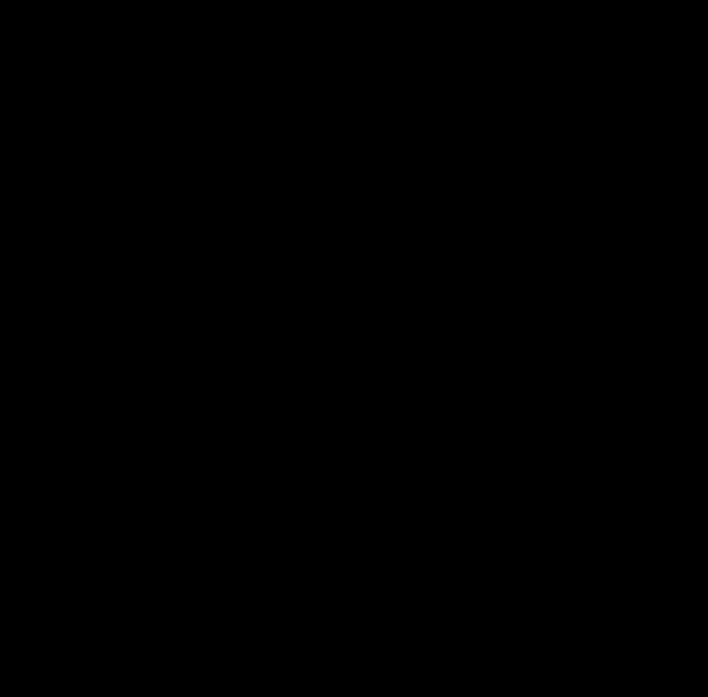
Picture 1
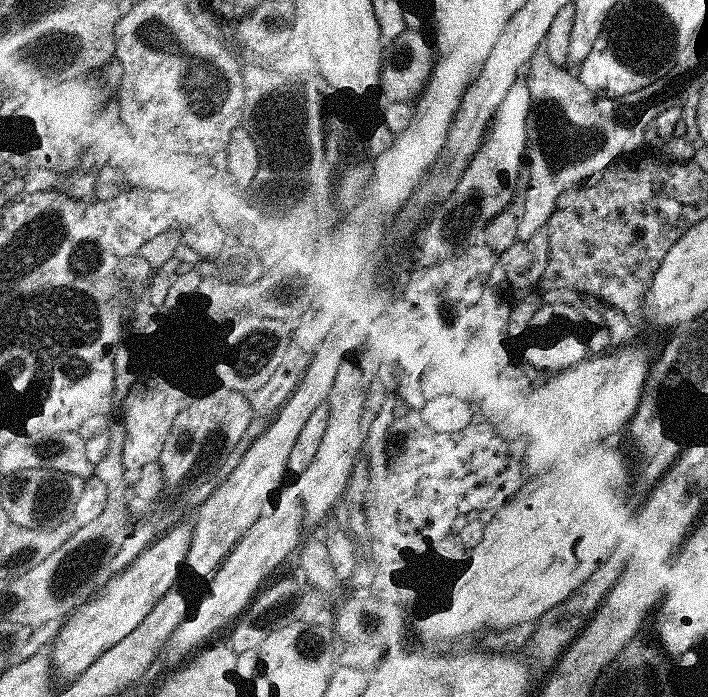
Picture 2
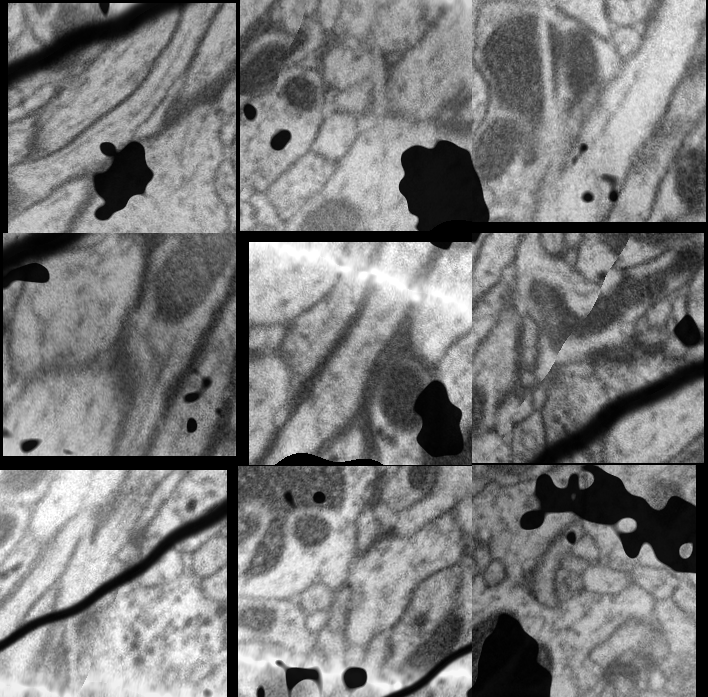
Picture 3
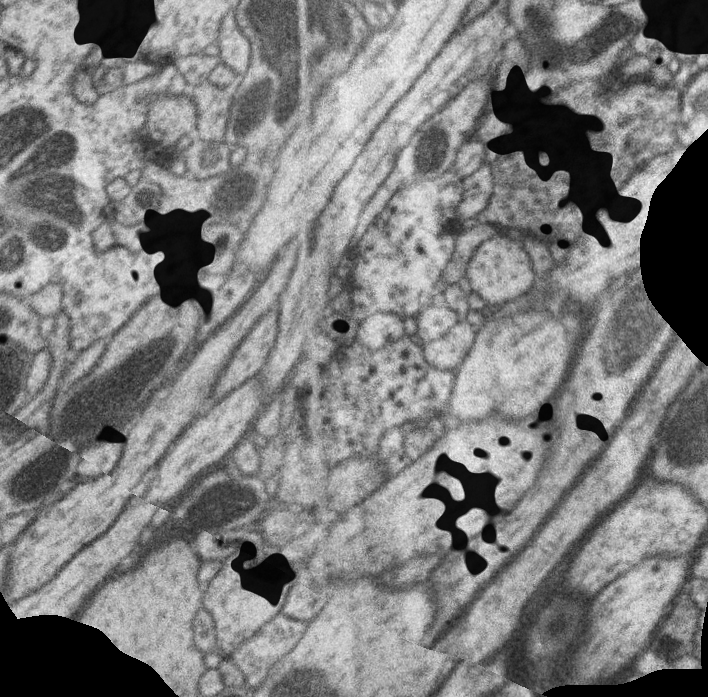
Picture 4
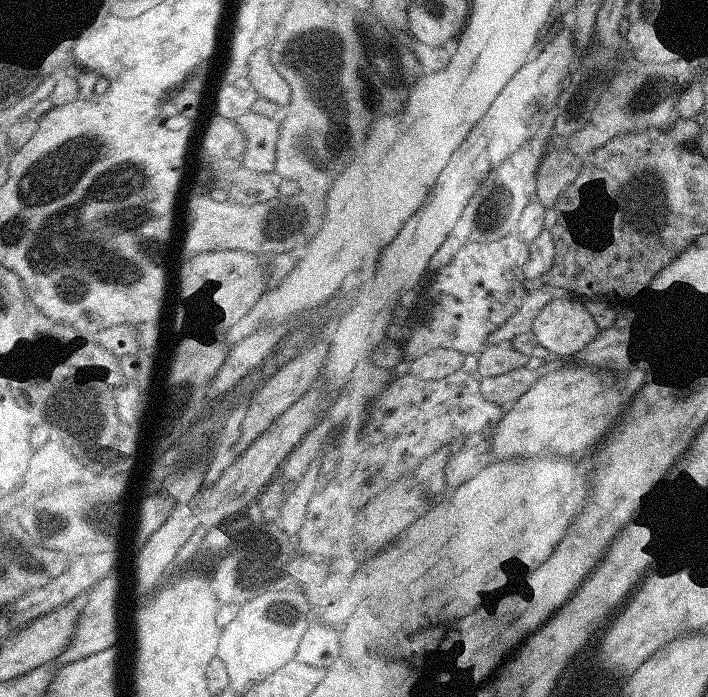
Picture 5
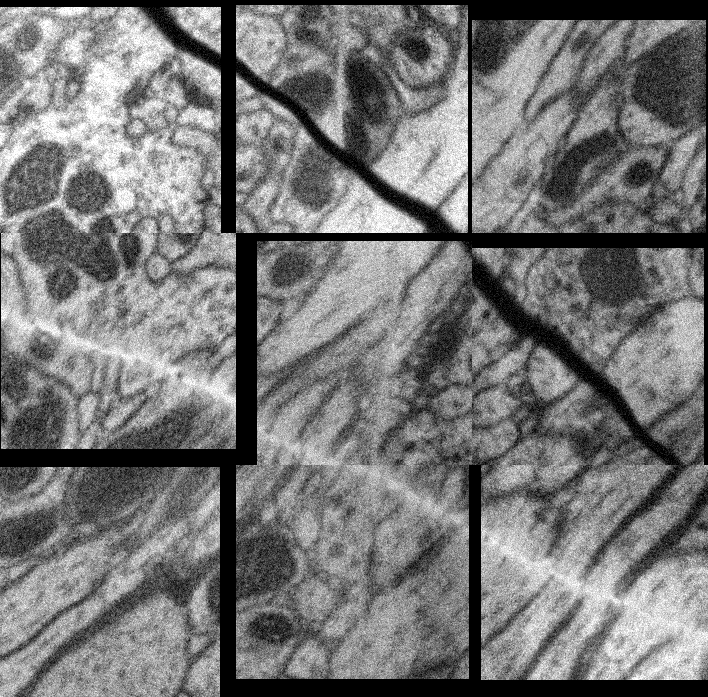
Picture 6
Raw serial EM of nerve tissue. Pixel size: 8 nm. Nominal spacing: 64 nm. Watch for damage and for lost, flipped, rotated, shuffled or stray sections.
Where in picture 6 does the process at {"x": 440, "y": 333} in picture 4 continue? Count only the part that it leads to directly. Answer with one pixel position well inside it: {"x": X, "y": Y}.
{"x": 495, "y": 406}

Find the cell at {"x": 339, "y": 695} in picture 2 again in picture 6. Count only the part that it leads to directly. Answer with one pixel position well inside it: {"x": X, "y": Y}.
{"x": 311, "y": 663}

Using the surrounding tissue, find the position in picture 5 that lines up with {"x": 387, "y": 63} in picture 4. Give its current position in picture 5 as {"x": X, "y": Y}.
{"x": 446, "y": 107}

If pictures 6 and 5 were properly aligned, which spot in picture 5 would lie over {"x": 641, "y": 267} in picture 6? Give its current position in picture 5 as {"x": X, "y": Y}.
{"x": 677, "y": 197}

